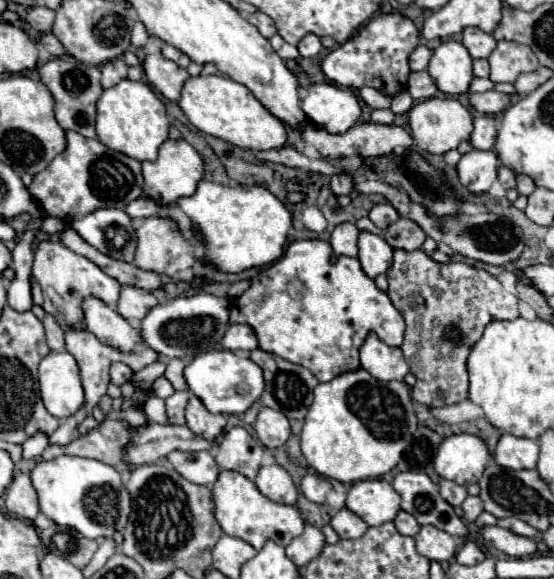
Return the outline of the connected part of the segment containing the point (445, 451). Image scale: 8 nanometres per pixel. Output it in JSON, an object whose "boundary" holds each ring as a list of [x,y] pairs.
{"boundary":[[[453,434],[441,442],[435,456],[435,472],[451,482],[469,486],[479,482],[489,450],[485,442],[473,434]]]}

